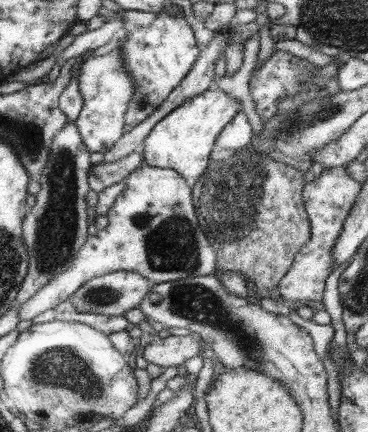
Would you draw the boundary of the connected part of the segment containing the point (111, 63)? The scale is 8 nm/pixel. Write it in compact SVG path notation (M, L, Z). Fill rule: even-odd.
M120 49L111 51L108 55L89 57L81 65L79 74L79 92L84 107L74 122L81 134L83 143L90 152L105 153L115 142L119 142L127 128L124 116L131 105L132 95L135 95L132 76L124 69Z

